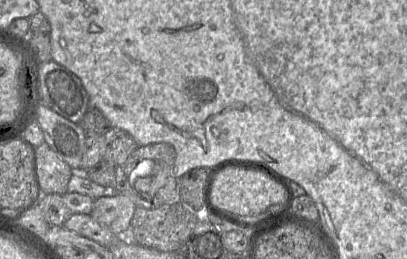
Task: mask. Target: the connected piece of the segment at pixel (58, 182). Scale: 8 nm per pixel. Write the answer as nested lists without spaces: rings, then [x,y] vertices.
[[[44,141],[34,147],[35,174],[45,194],[67,192],[73,169]]]

